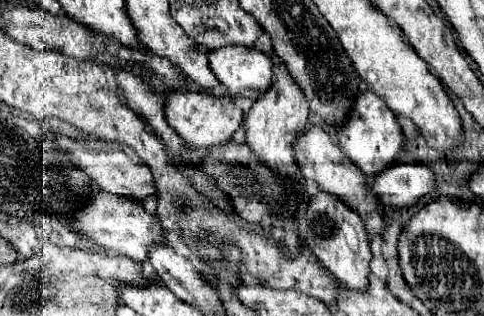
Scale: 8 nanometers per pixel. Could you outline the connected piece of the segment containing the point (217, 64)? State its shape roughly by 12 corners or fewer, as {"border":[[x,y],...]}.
{"border":[[226,45],[206,53],[230,97],[254,101],[270,85],[270,57]]}

